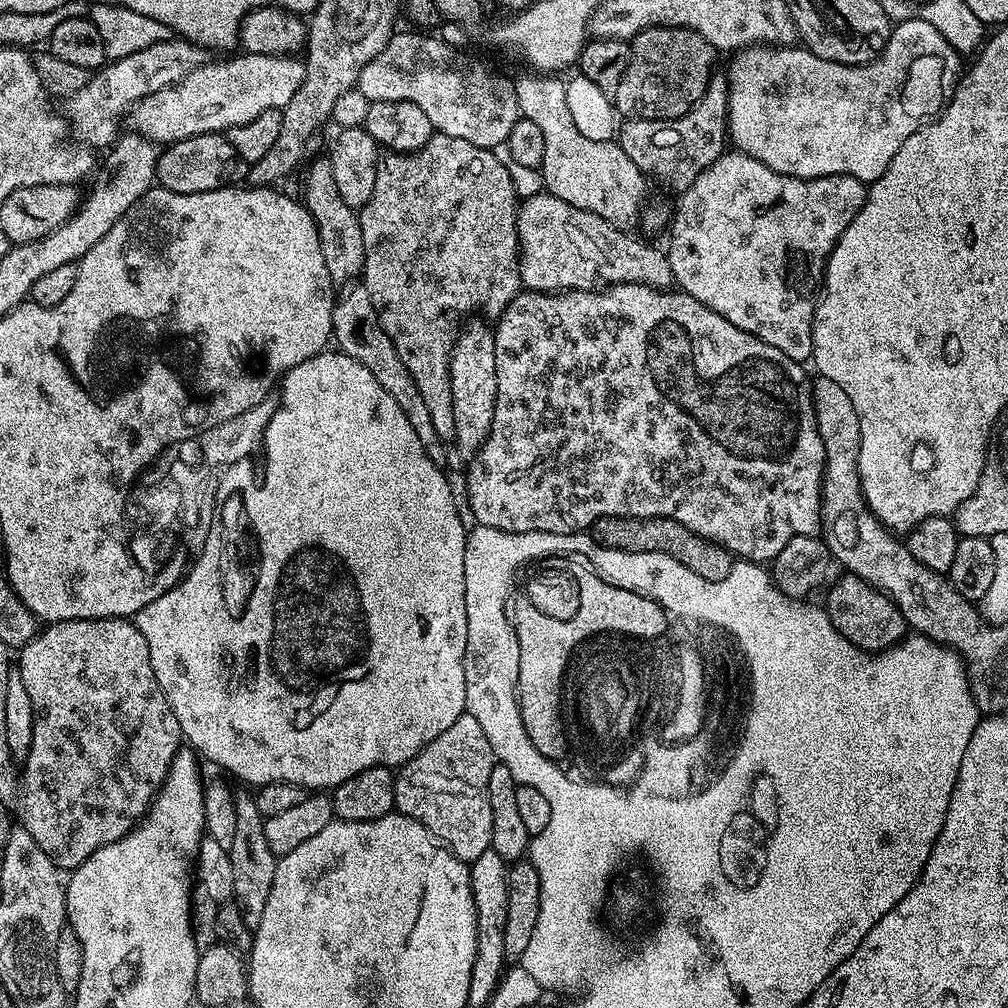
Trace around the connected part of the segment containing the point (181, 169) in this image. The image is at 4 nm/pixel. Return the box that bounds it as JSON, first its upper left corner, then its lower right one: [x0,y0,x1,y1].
[156,132,249,194]

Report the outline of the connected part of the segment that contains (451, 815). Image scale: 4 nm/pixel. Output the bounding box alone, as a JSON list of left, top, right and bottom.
[394,715,497,860]

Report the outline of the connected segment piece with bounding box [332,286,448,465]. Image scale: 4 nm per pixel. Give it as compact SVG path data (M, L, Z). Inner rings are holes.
M348 286L341 292L344 293L336 296L336 305L332 311L332 340L335 347L350 358L362 362L362 366L366 366L366 370L370 370L370 374L378 378L382 390L386 390L386 394L390 394L390 398L398 402L402 414L406 414L410 426L414 426L414 434L418 434L418 442L422 442L426 454L430 454L434 463L443 465L448 456L444 449L447 448L445 441L441 440L438 430L434 430L430 410L426 410L426 402L422 402L418 386L414 386L410 372L406 370L406 366L402 366L402 358L398 358L398 350L394 350L394 344L390 342L386 330L382 330L382 322L374 310L370 294L363 286Z

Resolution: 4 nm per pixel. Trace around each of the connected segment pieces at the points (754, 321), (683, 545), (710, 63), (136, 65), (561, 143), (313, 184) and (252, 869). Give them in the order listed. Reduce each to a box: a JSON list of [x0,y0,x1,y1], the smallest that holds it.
[[666,151,865,362],[590,516,734,582],[614,28,717,120],[66,38,209,150],[515,74,644,230],[302,159,364,286],[228,788,277,929]]

